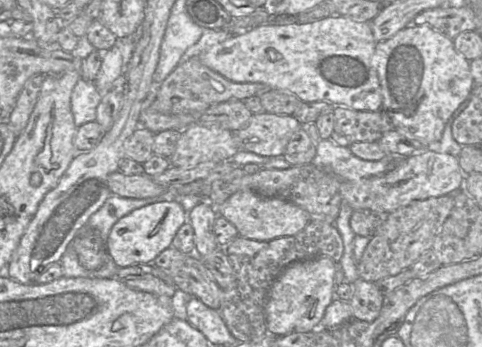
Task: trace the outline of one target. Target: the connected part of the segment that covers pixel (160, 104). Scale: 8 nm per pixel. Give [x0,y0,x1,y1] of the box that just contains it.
[152,28,270,114]

